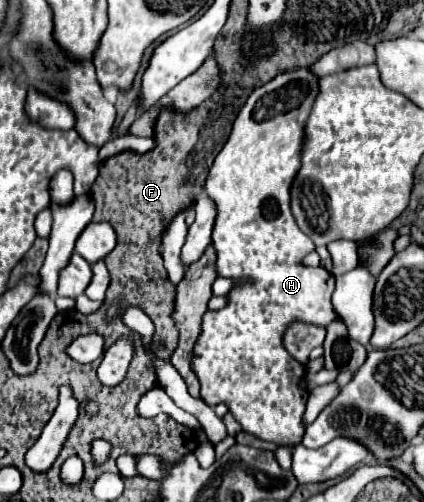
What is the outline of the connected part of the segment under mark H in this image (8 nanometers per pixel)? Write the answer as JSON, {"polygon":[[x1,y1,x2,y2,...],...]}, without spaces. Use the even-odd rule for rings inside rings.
{"polygon":[[294,68,294,70,286,70,286,72,280,72,274,80,270,80,268,84,256,88,244,108,238,112,238,118,232,126,232,132,230,132,230,138,228,138,228,144,222,148,222,152,214,158,214,164,210,168,210,174,208,174,208,180,206,180,206,194,216,202,218,206,218,218,216,218,216,224,214,224,214,232,212,232,212,244,216,248,216,254,218,254,218,260,216,260,216,268,218,268,218,274,220,276,232,276,232,278,240,278,240,276,250,276,254,282,252,284,246,284,246,286,238,286,234,288,228,296,230,296,230,302,226,308,222,310,216,310,216,312,206,312,204,314,204,322,202,322,202,334,194,346,194,358,192,358,192,368,202,384,202,400,210,406,216,406,220,402,224,402,230,412,234,414,234,418,242,424,242,430,250,432,250,434,256,434,258,438,262,440,268,440,268,442,276,442,276,444,286,444,286,446,296,446,302,442,302,436,304,436,304,430,306,430,306,424,304,424,304,412,306,412,306,400,308,400,308,390,302,388,302,380,306,376,306,366,300,364,298,360,294,360,288,350,284,348,282,344,282,336,286,332,286,328,292,324,292,322,304,322,304,324,314,324,314,326,328,326,334,318,336,318,336,312,334,312,334,306,332,306,332,292,335,289,335,277,324,270,322,267,308,267,302,266,300,260,310,254,314,250,314,242,298,228,294,216,292,216,292,210,290,210,290,186,294,182,294,176,298,174,298,168,300,168,300,154,302,154,302,142,306,142,304,138,304,128,306,128,306,120,308,120,308,114,310,114,310,108,312,108,312,102,314,98,318,96,318,76,314,76,314,72,310,72,310,68],[282,104,296,104,292,110,282,110]]}

